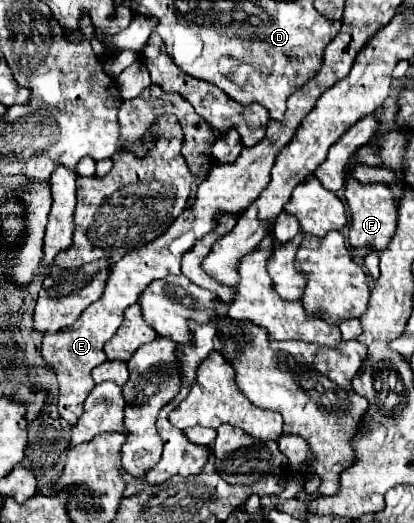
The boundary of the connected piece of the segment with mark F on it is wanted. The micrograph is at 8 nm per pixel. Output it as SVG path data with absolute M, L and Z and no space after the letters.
M345 181L345 199L351 211L351 231L349 231L349 245L351 247L371 247L373 251L385 249L395 233L397 227L397 209L393 203L391 187L383 183L361 185L357 181Z

